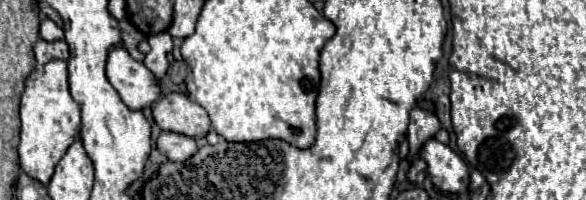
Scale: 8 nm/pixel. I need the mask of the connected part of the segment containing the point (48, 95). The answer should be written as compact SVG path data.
M51 60L37 66L25 84L21 96L21 142L19 142L19 164L25 174L47 184L57 162L63 158L67 148L79 140L81 112L77 102L69 94L67 84L67 62Z

